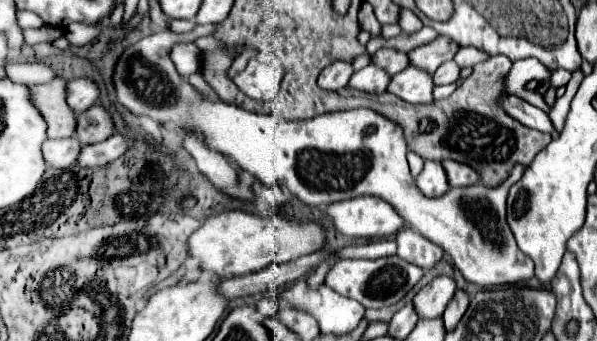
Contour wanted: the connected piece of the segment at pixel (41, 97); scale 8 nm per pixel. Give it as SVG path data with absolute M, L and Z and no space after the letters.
M60 77L44 85L34 85L34 101L48 123L50 139L74 135L74 121L78 121L78 115L70 111L70 105L66 105L66 85L68 81Z

